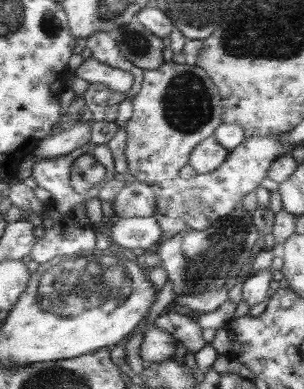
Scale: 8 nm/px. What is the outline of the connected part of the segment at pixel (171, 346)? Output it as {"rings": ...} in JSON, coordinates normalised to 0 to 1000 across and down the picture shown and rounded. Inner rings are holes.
{"rings":[[[516,841],[470,848],[474,877],[464,887],[461,913],[487,936],[536,931],[572,915],[582,900],[582,874],[546,851]]]}

